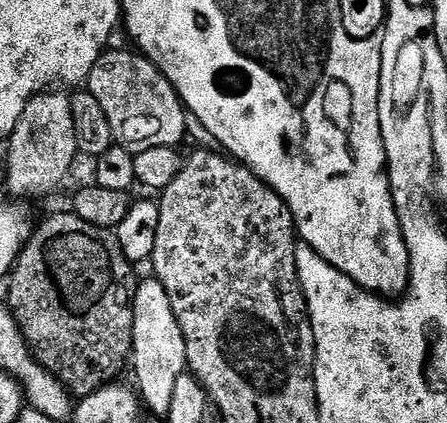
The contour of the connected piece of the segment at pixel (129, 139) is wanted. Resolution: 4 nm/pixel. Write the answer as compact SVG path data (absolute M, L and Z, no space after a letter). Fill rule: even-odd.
M139 53L123 54L111 61L100 62L90 73L87 91L93 95L109 120L110 130L115 133L116 146L134 155L145 151L176 148L181 145L187 131L189 115L186 106L168 79L151 61Z

